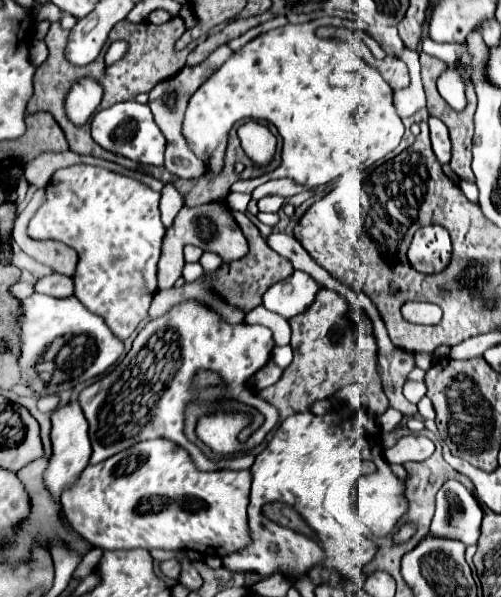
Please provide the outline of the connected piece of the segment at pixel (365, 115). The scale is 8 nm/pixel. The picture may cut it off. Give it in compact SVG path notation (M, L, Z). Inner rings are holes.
M323 19L299 25L287 23L283 27L271 29L255 37L239 51L233 51L233 55L189 99L181 131L189 149L205 165L207 177L215 177L223 169L227 133L237 121L269 121L277 127L279 135L283 137L283 163L267 175L233 183L229 189L231 193L251 193L261 183L281 177L289 177L295 183L313 189L337 179L347 169L367 169L399 145L405 127L399 115L395 113L391 87L385 83L385 79L375 67L367 65L351 49L347 41L319 39L315 35L315 29L319 25L323 25Z

